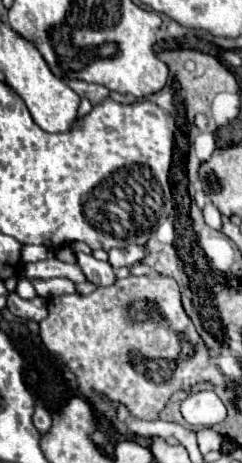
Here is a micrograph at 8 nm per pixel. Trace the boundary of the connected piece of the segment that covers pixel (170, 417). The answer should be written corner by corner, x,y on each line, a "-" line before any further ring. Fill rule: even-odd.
172,396
170,402
166,404
166,408
160,412
160,420
184,424
184,418
182,418
182,414
180,414
180,404
176,404
176,396

